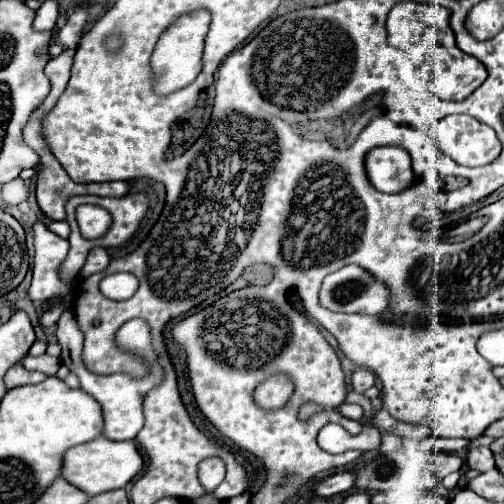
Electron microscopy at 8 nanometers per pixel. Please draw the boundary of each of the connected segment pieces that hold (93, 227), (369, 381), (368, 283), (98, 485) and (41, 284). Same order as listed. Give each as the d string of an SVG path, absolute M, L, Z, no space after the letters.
M81 205L77 208L76 219L83 237L99 237L111 225L111 215L95 205Z
M359 367L359 369L353 373L351 383L353 383L353 389L355 389L355 391L363 393L365 389L373 387L373 383L375 383L375 373L369 371L369 369L365 369L365 367Z
M347 265L323 279L321 291L319 291L319 303L321 307L337 313L359 313L359 315L379 315L385 311L389 303L389 291L381 281L377 281L373 275L363 271L357 265Z
M97 437L89 443L65 451L61 477L93 497L97 493L125 487L141 469L143 469L143 459L133 441L109 441L105 437Z
M41 221L33 225L35 233L35 267L33 281L28 290L30 299L44 303L51 298L62 299L74 285L61 279L61 265L69 253L69 241L53 235Z

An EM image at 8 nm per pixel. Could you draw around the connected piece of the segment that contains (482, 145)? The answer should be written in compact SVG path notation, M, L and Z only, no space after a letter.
M449 115L441 119L433 135L437 147L465 167L489 165L501 153L501 141L495 131L469 115Z

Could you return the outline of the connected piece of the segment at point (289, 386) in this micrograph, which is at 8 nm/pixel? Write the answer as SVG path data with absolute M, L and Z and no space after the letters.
M275 373L257 385L253 397L261 409L281 409L281 405L291 399L293 391L293 381L285 373Z

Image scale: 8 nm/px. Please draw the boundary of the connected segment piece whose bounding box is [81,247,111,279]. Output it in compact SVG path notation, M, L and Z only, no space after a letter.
M93 247L93 249L89 251L89 255L87 255L87 261L85 261L83 269L81 269L81 277L85 279L85 277L89 277L89 275L93 275L93 273L103 271L103 269L109 265L109 259L111 259L111 257L107 255L105 249Z

